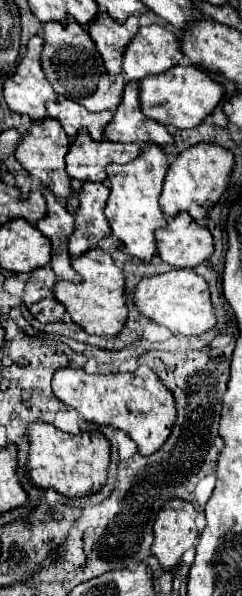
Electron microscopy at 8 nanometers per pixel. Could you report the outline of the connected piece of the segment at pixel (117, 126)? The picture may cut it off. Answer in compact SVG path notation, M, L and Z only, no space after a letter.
M138 83L126 85L122 103L114 113L112 123L108 123L104 137L114 143L154 143L158 147L172 145L174 135L160 123L146 119L138 107Z

